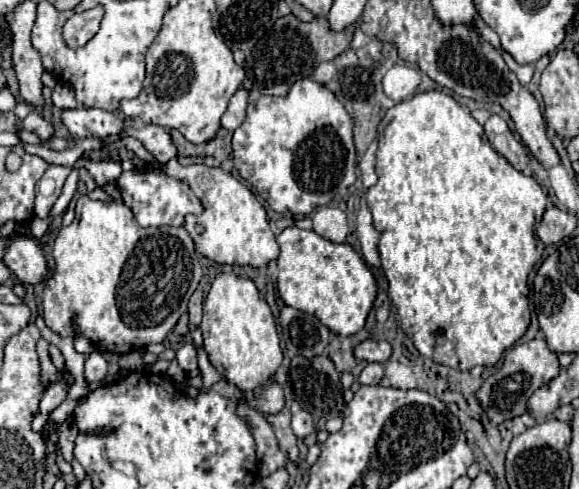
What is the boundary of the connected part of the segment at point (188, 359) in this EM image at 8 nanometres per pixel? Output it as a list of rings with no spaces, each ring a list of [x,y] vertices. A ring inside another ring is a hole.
[[[185,343],[179,351],[177,351],[177,361],[179,365],[191,373],[197,369],[197,351],[195,351],[195,345],[193,343]]]

